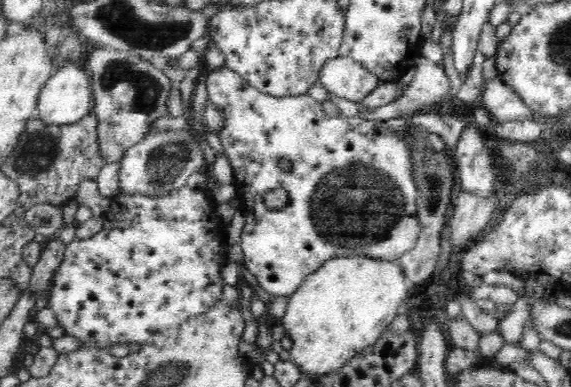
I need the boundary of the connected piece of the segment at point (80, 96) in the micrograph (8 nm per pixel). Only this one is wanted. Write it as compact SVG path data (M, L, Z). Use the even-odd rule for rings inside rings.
M69 62L55 70L41 88L34 116L47 126L73 124L90 114L91 106L90 76L84 70L82 62Z

